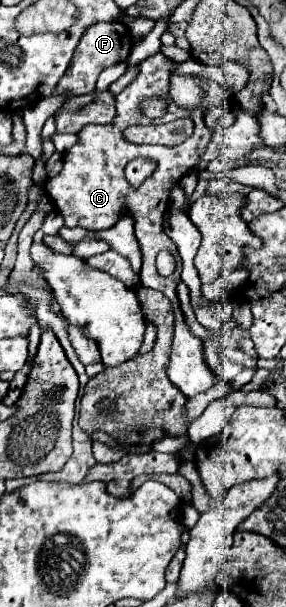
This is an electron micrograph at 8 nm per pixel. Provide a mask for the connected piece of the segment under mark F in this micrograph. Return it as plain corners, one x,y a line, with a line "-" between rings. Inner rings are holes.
100,21
100,23
90,25
82,33
80,43
78,43
78,47
74,51
74,57
70,61
70,67
66,69
64,77
58,83
58,93
64,93
64,91
68,91
70,95
92,93
98,75
106,67
124,61
130,55
130,49
132,49
132,39
130,39
130,33
128,33
128,29
126,29
126,25
122,21

